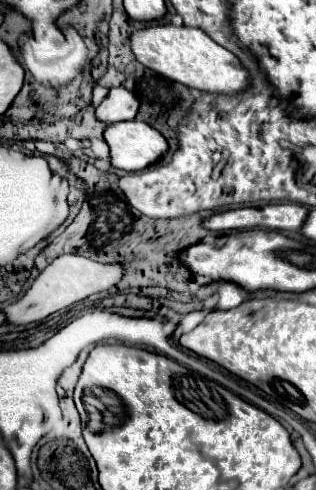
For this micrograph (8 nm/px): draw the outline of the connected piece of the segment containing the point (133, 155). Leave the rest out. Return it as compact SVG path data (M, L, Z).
M140 120L106 126L104 140L110 146L112 166L126 172L144 170L168 152L164 136Z

